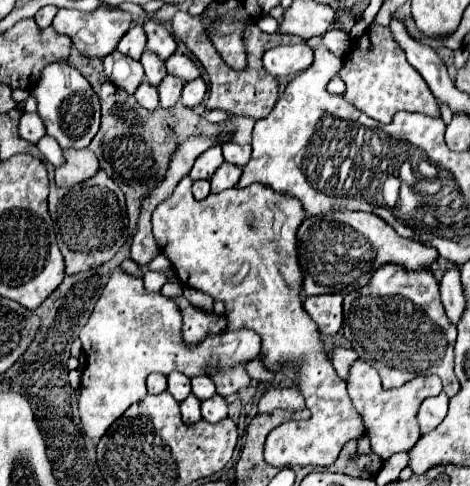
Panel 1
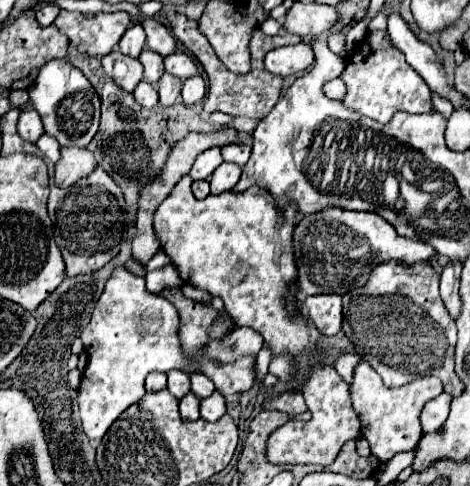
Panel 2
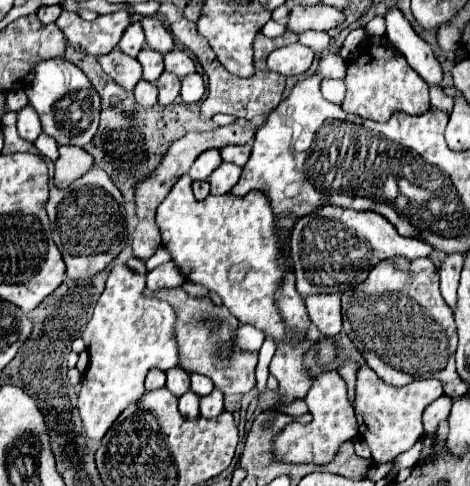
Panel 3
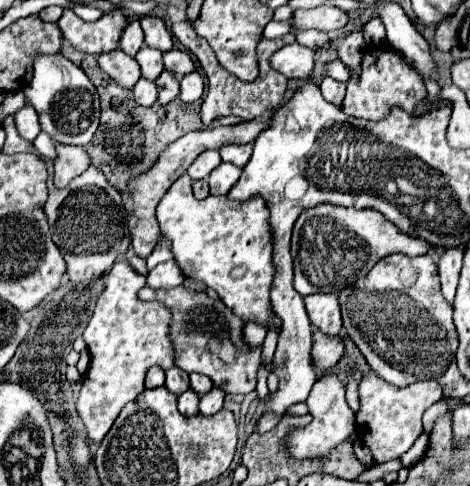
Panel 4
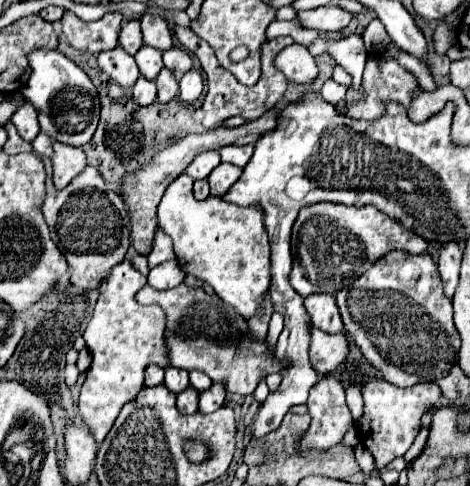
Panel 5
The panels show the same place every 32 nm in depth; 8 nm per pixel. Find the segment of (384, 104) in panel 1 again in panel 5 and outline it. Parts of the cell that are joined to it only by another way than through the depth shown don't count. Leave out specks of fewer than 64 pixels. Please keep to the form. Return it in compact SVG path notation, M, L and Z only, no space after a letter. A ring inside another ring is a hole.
M370 56L366 62L366 68L364 68L362 86L358 90L354 90L352 86L348 88L348 94L346 94L348 116L362 118L362 120L376 120L376 116L380 116L380 112L384 112L384 100L396 100L408 108L408 104L416 92L420 92L416 78L410 72L406 72L396 60L386 58L386 56ZM360 94L364 94L364 100L358 100Z

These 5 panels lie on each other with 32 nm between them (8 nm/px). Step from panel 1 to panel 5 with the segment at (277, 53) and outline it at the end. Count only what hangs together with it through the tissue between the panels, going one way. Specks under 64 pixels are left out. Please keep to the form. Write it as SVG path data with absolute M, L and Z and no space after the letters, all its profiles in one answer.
M300 44L284 48L276 56L276 68L284 72L284 76L294 84L310 84L318 78L318 66L314 56L310 56L310 52Z

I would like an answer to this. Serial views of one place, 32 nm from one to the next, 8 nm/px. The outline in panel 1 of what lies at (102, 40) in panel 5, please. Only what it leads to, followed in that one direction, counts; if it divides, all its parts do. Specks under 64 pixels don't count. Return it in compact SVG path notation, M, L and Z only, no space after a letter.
M98 8L96 12L78 12L78 10L58 10L52 26L60 32L70 36L72 44L78 48L80 54L84 56L92 56L92 58L104 58L106 54L116 50L116 44L120 42L120 38L128 32L132 24L132 16L128 12L122 10L106 10L106 8Z

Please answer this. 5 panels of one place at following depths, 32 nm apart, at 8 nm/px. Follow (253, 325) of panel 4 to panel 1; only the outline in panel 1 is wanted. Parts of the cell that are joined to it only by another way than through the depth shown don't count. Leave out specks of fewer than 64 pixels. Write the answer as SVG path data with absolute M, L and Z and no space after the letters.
M116 268L104 286L90 320L80 332L86 366L82 370L78 404L86 436L100 440L116 418L120 418L134 402L140 402L146 396L146 376L150 372L168 376L172 370L178 370L192 378L206 374L206 366L226 368L236 362L254 360L260 354L262 340L248 328L208 336L196 348L188 348L182 342L180 328L182 316L170 298L148 292L142 278L130 276Z

